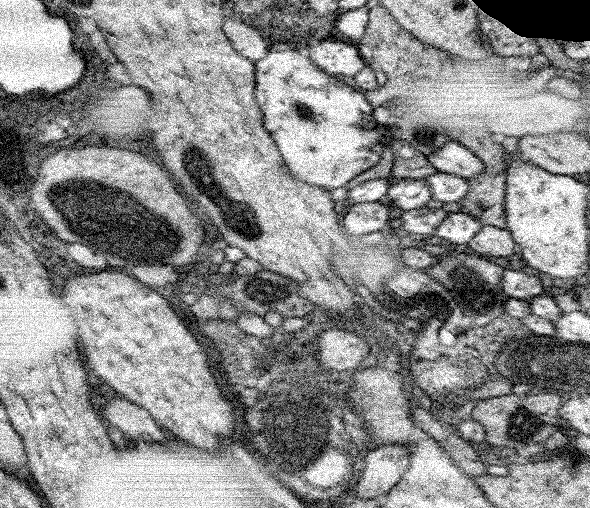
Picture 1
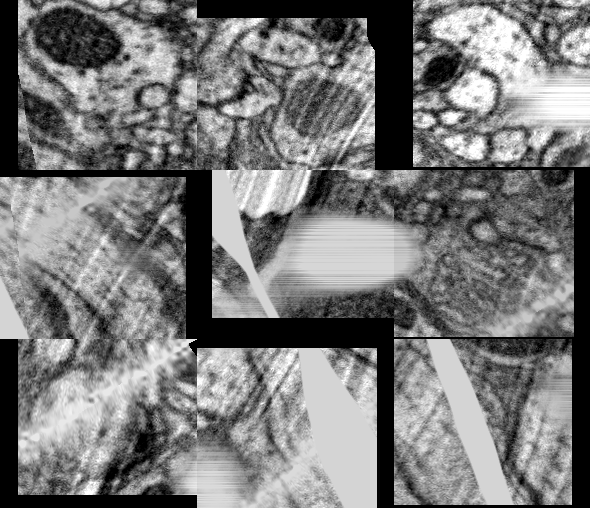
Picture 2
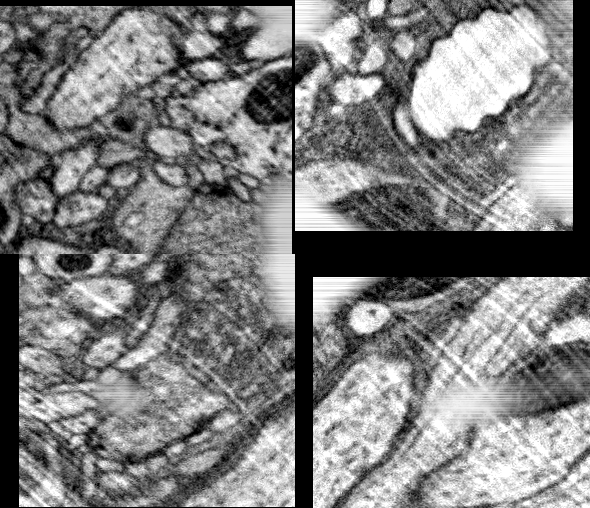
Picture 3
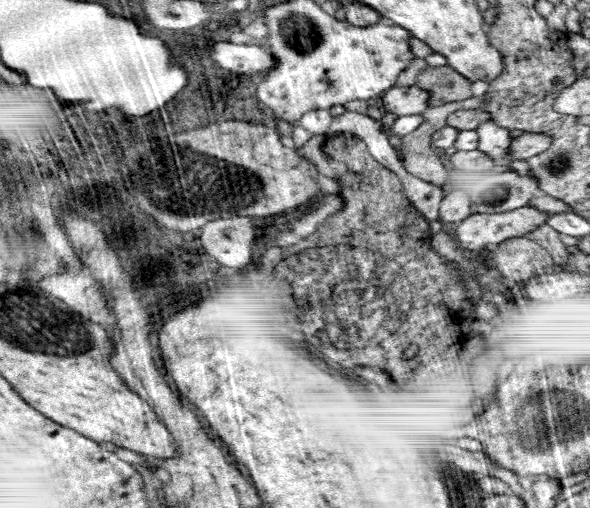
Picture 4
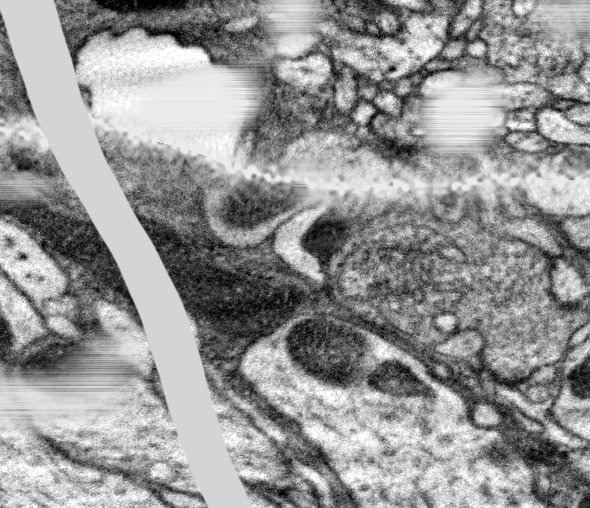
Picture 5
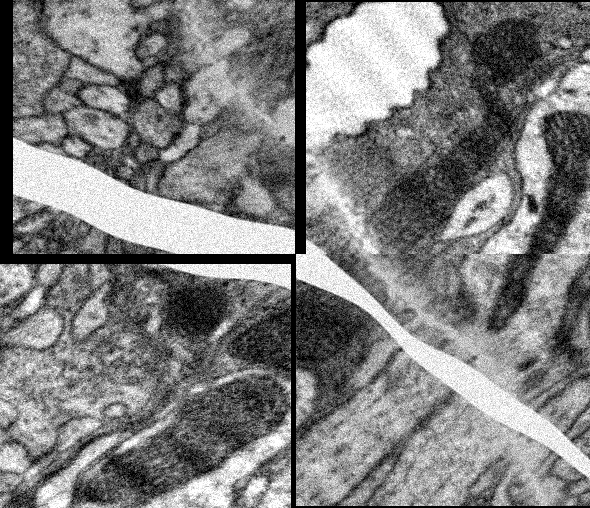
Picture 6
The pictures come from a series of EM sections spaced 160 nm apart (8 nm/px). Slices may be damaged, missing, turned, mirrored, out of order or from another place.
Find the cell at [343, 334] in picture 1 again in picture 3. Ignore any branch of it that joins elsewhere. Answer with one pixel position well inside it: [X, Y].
[107, 298]

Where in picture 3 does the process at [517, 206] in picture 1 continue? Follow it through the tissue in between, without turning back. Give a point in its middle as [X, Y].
[141, 44]

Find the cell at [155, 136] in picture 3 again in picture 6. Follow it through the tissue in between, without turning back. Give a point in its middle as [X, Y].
[111, 99]

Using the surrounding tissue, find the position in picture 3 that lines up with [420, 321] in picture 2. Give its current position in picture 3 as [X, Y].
[334, 400]

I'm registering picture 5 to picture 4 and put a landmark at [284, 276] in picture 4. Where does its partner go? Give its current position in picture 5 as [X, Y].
[341, 265]

